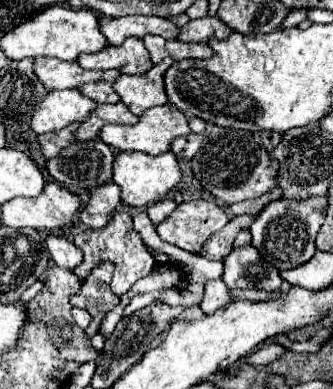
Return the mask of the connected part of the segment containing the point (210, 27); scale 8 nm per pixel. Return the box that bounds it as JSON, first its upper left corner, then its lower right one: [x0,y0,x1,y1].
[178,17,232,43]

